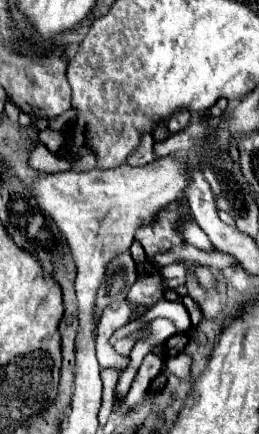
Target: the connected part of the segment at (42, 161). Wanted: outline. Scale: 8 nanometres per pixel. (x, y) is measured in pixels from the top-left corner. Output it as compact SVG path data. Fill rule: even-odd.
M44 144L36 146L28 158L28 164L38 170L38 172L48 172L48 174L54 174L54 172L64 172L64 170L70 170L70 164L68 162L62 162L60 156L52 154Z

